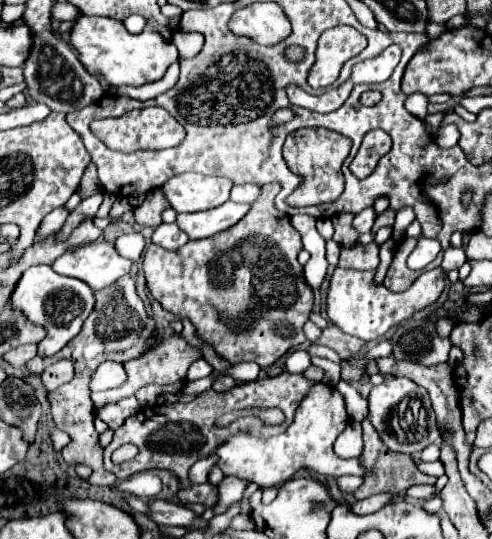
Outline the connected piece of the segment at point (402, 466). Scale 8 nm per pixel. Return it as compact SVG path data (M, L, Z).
M363 420L363 442L365 442L365 448L363 448L363 454L359 460L365 470L365 476L363 476L363 484L353 492L353 496L357 500L367 498L377 492L401 492L401 490L407 490L409 486L415 486L415 484L435 484L435 478L425 476L415 468L409 454L391 452L389 448L385 448L383 440L379 438L379 434L375 432L375 428L371 426L369 420Z

